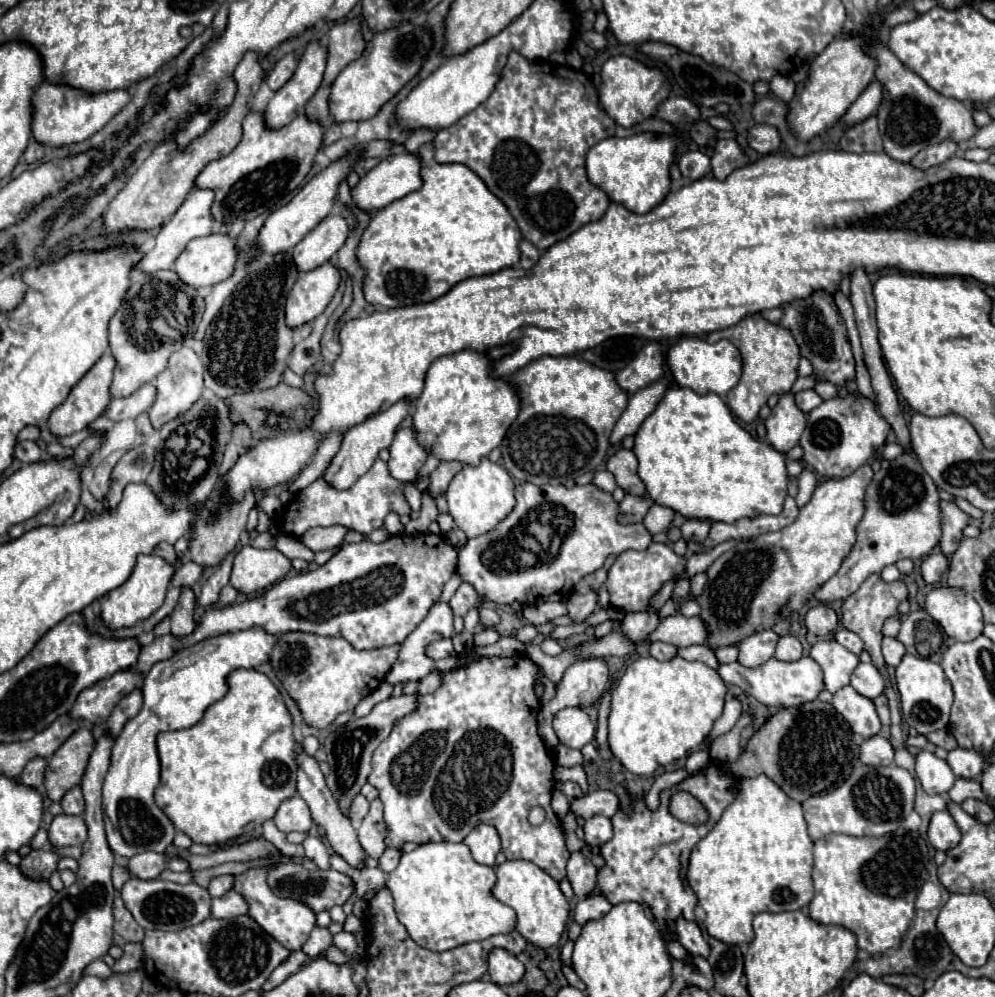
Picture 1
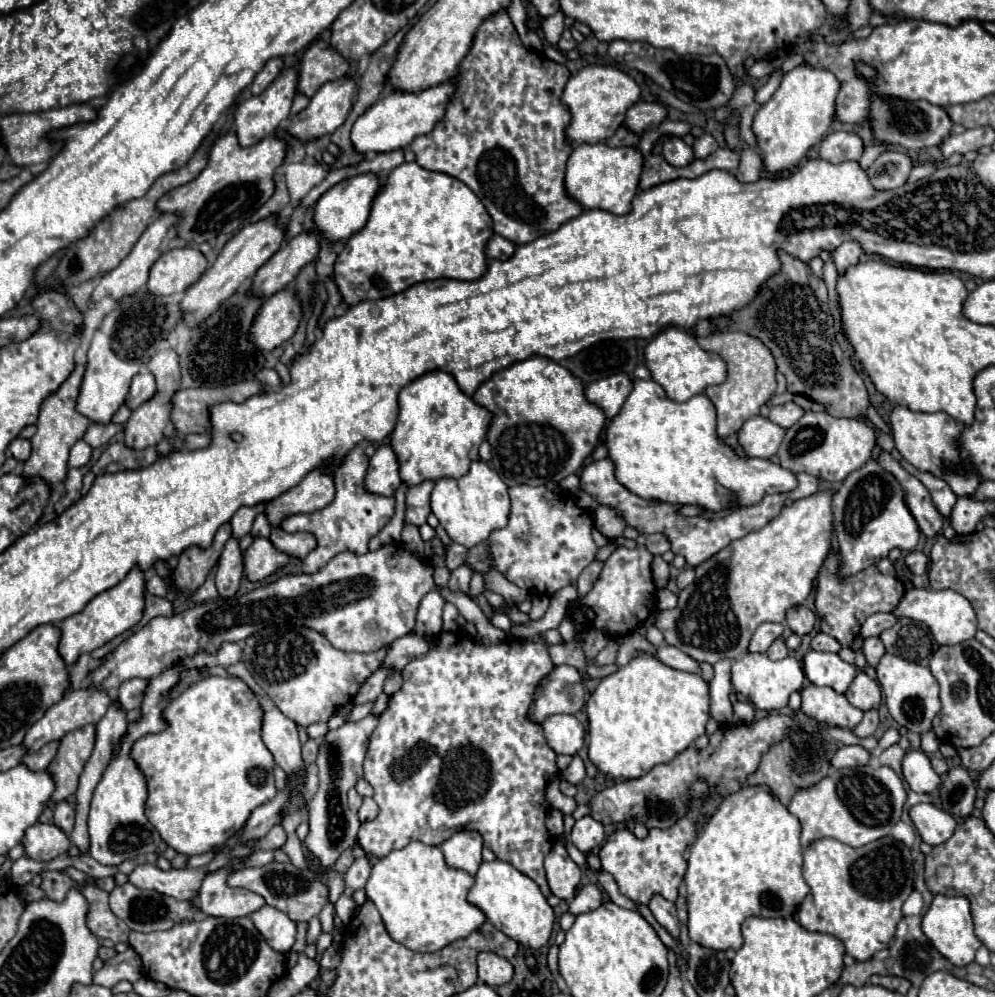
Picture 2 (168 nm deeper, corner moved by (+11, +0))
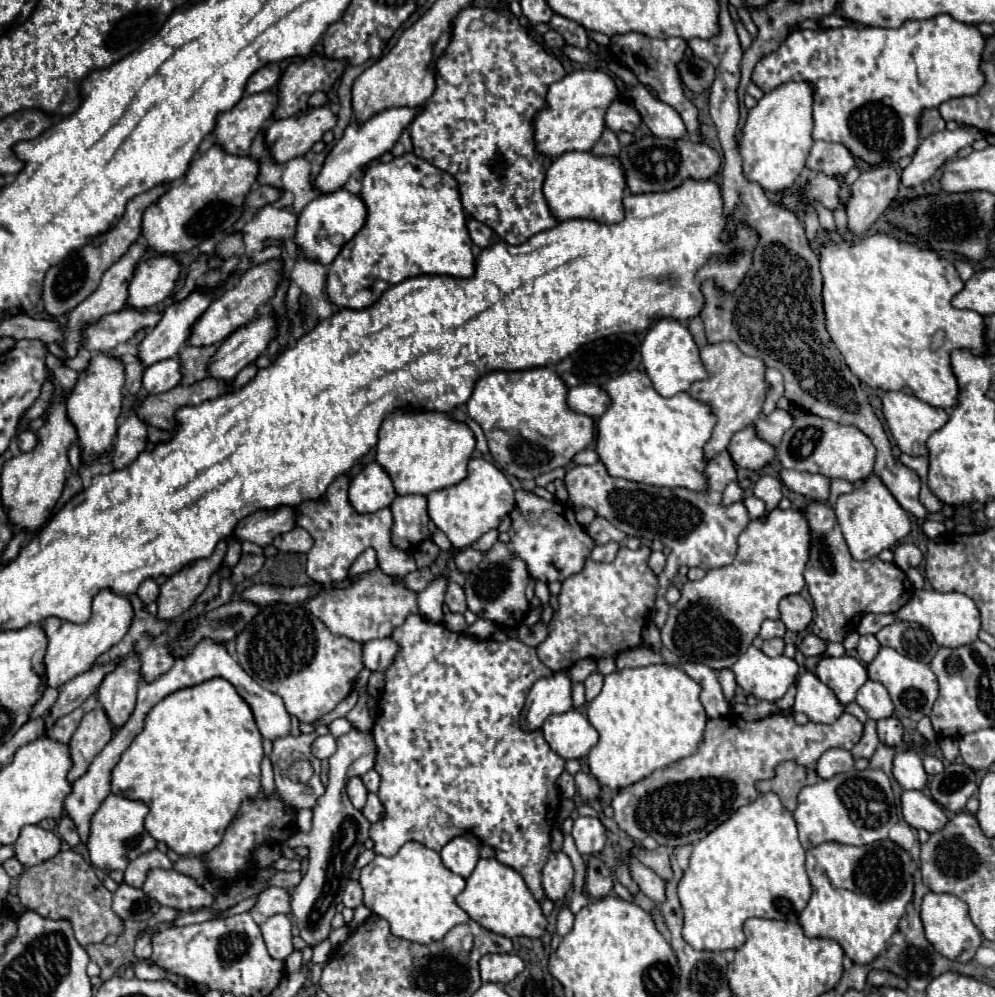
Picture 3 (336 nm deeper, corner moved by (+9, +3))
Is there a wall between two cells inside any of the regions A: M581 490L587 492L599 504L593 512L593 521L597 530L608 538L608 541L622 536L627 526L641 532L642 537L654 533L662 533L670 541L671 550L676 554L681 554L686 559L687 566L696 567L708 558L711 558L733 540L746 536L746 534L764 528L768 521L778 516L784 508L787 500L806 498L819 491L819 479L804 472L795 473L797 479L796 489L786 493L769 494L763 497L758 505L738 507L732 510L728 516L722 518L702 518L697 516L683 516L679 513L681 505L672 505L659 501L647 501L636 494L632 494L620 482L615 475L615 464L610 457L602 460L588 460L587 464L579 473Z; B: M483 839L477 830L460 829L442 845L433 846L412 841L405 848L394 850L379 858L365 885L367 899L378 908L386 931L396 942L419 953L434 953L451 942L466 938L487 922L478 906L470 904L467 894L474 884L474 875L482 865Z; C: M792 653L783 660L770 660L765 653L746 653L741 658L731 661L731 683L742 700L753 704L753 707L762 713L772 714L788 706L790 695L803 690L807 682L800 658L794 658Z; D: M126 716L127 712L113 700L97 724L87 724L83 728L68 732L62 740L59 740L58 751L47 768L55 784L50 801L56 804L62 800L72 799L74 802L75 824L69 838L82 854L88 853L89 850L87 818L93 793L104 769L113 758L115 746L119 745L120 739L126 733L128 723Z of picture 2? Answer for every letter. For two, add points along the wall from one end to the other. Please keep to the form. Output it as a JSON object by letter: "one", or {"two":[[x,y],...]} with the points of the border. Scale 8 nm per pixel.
{"A":{"two":[[600,505],[605,504],[613,507],[623,517],[627,525]]},"B":{"two":[[441,845],[441,852],[449,865],[464,869],[473,875]]},"C":"one","D":{"two":[[95,725],[93,748],[88,759],[83,764],[72,798]]}}

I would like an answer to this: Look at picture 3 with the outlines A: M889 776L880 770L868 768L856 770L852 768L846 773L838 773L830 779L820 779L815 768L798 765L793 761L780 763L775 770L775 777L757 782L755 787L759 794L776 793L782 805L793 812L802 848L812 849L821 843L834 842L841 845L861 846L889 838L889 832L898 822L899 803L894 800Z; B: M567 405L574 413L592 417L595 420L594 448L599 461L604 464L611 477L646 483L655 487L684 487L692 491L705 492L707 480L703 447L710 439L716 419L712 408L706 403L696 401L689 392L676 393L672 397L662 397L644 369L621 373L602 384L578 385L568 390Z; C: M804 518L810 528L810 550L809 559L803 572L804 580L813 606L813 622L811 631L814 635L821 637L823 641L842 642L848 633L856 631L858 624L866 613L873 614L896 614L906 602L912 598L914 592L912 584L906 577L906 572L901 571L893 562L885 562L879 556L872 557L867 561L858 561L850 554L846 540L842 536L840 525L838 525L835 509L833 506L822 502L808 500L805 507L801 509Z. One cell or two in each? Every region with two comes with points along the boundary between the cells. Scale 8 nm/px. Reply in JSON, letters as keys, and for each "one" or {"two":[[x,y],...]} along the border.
{"A":{"two":[[819,778],[814,784],[804,786],[799,791],[796,797],[796,808],[793,812]]},"B":{"two":[[601,386],[609,399],[609,403],[603,413],[595,420]]},"C":"one"}

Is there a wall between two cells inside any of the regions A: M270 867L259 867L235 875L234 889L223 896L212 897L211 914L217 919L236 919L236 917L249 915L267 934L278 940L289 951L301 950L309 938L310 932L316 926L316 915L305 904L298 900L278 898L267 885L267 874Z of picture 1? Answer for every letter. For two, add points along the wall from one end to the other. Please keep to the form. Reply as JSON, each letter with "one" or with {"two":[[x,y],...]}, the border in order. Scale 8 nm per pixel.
{"A":{"two":[[233,889],[246,899],[248,914]]}}

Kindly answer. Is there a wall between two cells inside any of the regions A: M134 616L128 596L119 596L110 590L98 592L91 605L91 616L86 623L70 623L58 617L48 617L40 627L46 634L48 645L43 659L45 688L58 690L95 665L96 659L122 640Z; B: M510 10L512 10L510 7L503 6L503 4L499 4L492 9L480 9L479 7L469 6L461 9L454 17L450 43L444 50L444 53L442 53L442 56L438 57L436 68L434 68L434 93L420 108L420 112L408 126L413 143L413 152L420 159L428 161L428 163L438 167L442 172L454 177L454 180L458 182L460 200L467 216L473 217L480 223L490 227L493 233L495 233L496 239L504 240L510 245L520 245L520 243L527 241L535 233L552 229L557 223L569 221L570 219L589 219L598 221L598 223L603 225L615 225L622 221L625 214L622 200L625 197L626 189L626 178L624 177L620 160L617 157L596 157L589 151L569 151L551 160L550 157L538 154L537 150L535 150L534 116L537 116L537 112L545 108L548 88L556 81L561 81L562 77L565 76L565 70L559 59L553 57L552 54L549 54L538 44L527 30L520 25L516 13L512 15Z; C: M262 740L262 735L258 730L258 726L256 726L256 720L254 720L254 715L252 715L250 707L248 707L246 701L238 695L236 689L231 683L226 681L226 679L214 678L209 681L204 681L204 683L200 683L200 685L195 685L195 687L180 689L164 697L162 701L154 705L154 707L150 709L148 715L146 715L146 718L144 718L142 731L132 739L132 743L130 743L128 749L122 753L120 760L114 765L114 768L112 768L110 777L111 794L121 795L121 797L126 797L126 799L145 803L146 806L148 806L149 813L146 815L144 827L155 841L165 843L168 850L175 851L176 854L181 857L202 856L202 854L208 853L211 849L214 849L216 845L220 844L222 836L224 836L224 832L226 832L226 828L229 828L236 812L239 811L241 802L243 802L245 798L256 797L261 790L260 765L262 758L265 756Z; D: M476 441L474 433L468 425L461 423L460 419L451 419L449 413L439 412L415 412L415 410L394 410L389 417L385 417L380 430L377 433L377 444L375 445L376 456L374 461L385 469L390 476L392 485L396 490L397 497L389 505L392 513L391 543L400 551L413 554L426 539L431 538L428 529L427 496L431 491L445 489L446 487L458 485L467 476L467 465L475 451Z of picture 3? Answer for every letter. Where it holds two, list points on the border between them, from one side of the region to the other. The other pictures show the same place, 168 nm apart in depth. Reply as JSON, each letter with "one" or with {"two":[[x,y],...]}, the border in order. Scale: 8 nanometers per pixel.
{"A":"one","B":{"two":[[551,160],[545,170],[541,190],[550,214],[558,222]]},"C":"one","D":{"two":[[397,496],[399,494],[421,494],[426,496]]}}

